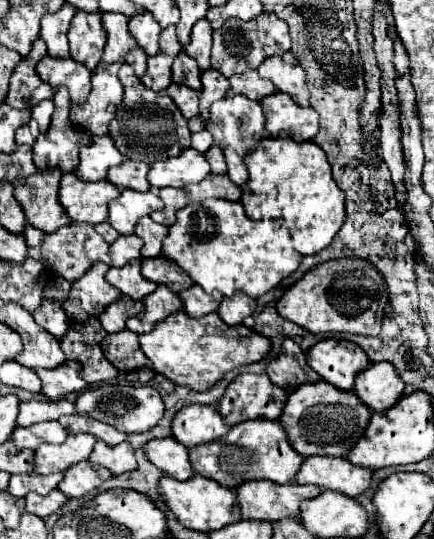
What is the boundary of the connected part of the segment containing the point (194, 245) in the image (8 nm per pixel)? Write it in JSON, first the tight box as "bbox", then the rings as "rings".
{"bbox":[162,199,302,299],"rings":[[[222,199],[194,201],[180,209],[164,241],[162,255],[182,267],[206,293],[220,291],[230,297],[234,291],[244,291],[254,299],[292,275],[302,261],[302,255],[292,247],[286,221],[250,221],[242,203]]]}

